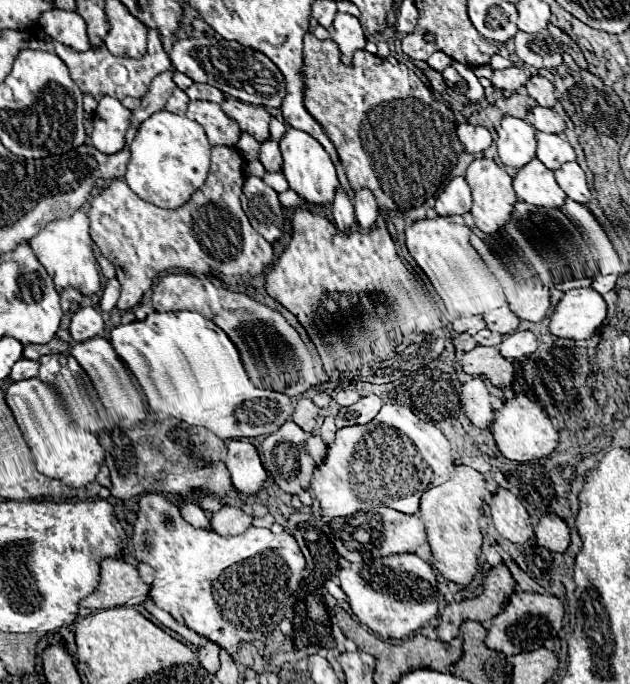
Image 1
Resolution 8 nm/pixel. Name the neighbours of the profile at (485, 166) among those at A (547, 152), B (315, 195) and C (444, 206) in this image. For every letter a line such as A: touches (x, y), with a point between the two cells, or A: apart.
A: apart
B: apart
C: touches (471, 193)

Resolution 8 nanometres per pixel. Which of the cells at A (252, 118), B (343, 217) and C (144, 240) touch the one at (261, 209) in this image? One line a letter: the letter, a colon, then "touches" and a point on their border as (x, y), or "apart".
A: apart
B: apart
C: touches (248, 217)

